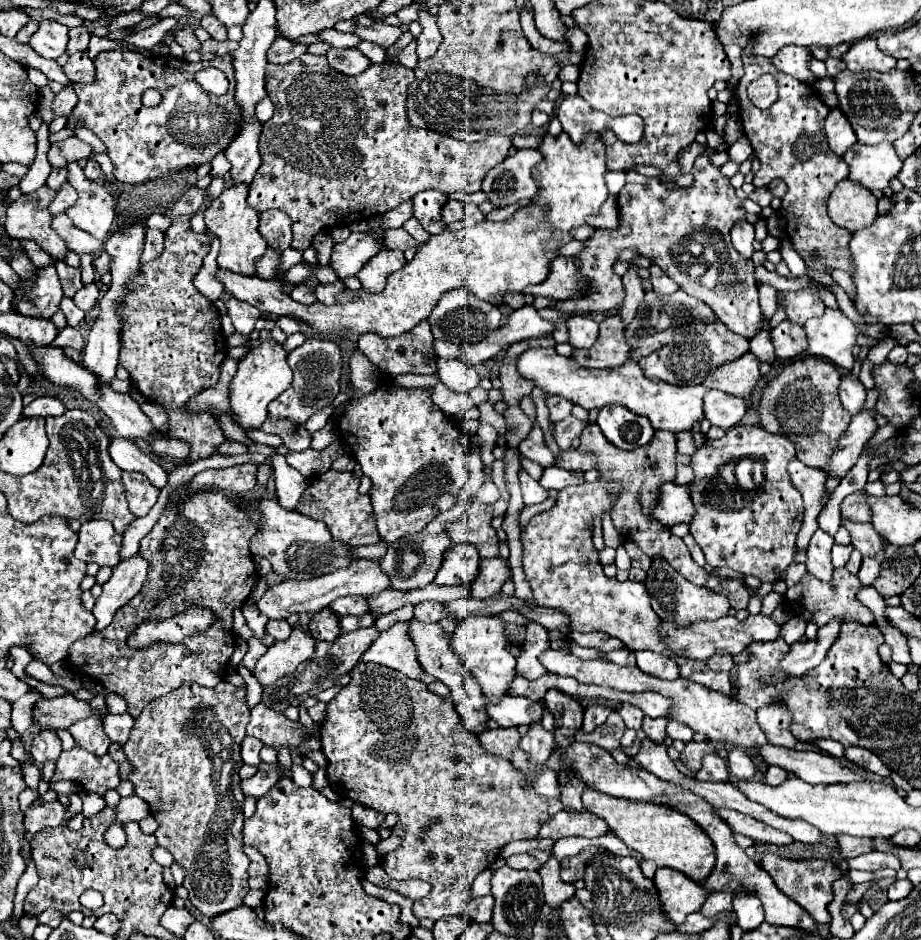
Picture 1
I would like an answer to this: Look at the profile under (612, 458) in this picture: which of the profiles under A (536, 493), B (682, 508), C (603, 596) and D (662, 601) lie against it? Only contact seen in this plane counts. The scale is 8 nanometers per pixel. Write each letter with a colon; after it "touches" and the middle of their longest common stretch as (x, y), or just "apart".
A: apart
B: touches (655, 503)
C: touches (617, 494)
D: touches (691, 581)

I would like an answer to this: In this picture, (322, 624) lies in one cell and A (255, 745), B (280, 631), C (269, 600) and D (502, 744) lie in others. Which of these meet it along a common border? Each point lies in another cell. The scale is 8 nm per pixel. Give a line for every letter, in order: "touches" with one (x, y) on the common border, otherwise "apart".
A: apart
B: apart
C: touches (321, 609)
D: apart

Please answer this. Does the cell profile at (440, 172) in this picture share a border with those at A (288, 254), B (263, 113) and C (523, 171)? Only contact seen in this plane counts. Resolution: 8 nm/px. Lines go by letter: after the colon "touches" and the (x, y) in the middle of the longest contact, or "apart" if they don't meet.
A: touches (297, 248)
B: touches (272, 110)
C: touches (491, 170)

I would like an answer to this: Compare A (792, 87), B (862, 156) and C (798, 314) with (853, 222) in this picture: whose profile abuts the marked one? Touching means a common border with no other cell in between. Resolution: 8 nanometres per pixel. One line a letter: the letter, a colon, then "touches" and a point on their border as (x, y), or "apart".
A: touches (829, 214)
B: touches (861, 184)
C: apart

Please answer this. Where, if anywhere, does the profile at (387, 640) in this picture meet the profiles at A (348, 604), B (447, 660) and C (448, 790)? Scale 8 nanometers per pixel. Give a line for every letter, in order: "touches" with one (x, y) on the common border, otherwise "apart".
A: apart
B: touches (417, 654)
C: touches (396, 670)

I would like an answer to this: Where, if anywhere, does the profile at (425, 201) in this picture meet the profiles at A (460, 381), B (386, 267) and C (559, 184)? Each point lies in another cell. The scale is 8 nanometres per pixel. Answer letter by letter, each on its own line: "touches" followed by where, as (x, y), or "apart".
A: apart
B: apart
C: touches (440, 233)

